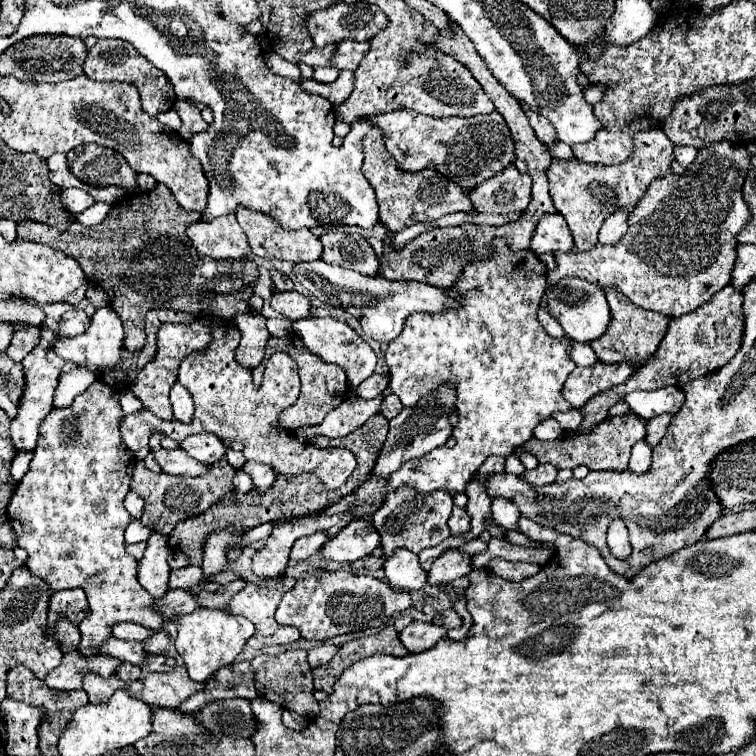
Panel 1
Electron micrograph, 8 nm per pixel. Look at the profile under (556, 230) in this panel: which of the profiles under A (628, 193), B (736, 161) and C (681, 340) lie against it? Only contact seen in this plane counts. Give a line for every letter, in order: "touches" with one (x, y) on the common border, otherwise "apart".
A: touches (569, 228)
B: touches (564, 251)
C: apart

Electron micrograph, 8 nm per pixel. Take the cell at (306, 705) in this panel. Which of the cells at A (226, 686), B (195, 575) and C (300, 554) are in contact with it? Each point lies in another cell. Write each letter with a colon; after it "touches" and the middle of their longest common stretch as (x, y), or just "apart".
A: touches (255, 678)
B: apart
C: apart

